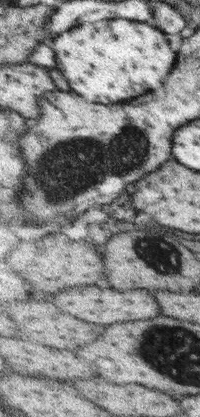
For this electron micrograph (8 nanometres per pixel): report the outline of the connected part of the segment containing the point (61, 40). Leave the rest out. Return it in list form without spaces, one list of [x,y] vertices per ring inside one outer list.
[[[126,19],[82,23],[76,29],[66,31],[54,39],[54,53],[58,59],[58,69],[60,71],[64,69],[64,75],[72,91],[80,93],[84,99],[94,103],[118,103],[144,95],[148,89],[158,89],[166,83],[166,77],[176,63],[176,51],[170,47],[166,35],[160,29],[148,23],[126,21]]]

